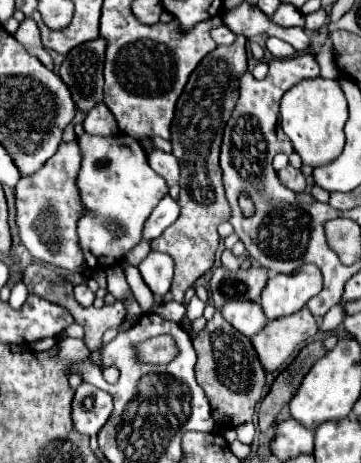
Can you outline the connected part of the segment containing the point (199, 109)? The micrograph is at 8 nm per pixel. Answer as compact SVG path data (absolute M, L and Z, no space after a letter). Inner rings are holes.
M241 35L229 47L227 55L221 53L207 55L199 65L197 71L189 77L181 99L177 101L177 111L173 117L173 155L179 159L181 165L181 191L179 191L179 207L181 215L177 221L167 227L161 237L151 241L153 251L161 251L173 257L175 261L175 279L171 289L163 295L163 301L179 301L183 303L185 291L213 265L215 251L219 245L217 225L229 219L229 205L223 193L221 183L221 167L219 167L219 147L223 137L223 127L231 117L235 101L239 97L237 81L247 71L247 53L245 53L247 39ZM231 67L231 69L227 69ZM199 77L213 79L215 85L199 85Z

